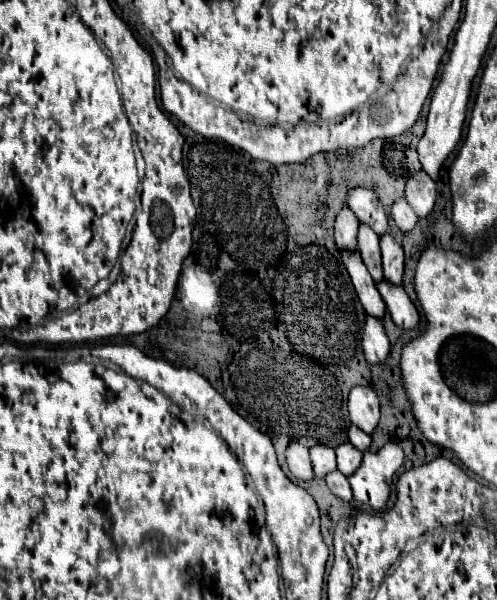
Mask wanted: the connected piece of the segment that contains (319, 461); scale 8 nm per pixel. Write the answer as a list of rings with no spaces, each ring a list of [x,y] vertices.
[[[319,444],[319,446],[313,446],[309,452],[311,452],[311,462],[317,478],[325,478],[329,472],[337,470],[337,458],[333,448]]]

